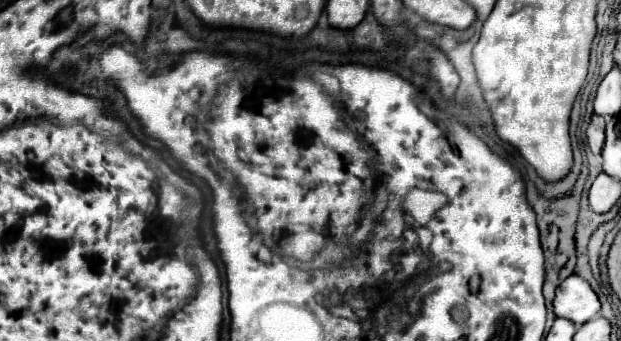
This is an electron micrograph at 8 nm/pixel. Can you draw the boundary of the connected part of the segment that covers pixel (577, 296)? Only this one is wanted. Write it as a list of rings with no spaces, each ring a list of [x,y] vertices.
[[[570,275],[558,285],[552,305],[556,317],[564,317],[576,325],[590,321],[600,311],[600,301],[596,293],[578,275]]]

